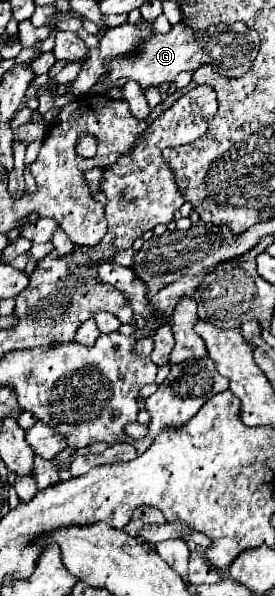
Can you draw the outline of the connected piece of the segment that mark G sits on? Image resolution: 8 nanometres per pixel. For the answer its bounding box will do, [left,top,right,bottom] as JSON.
[99,23,259,87]

